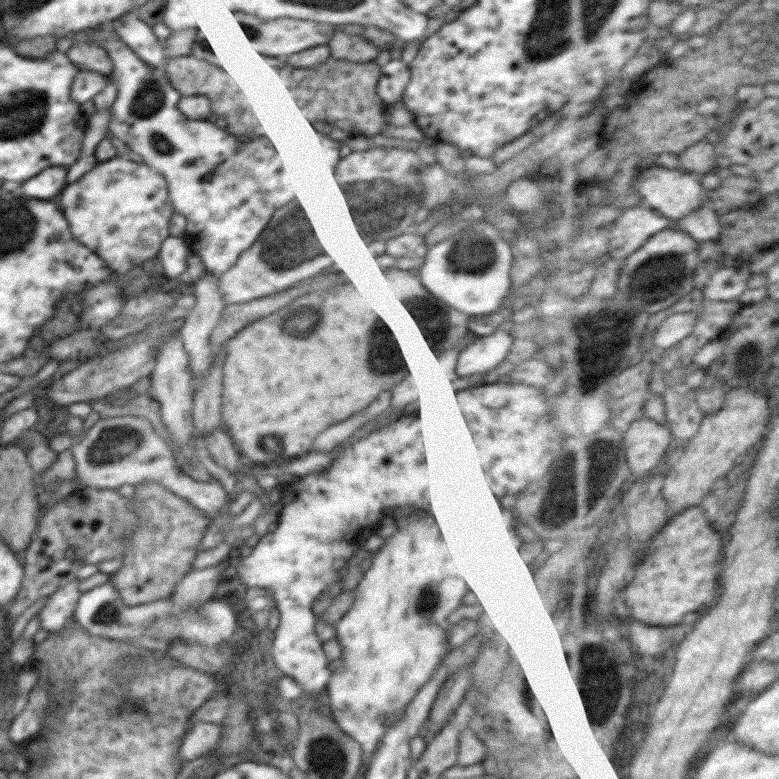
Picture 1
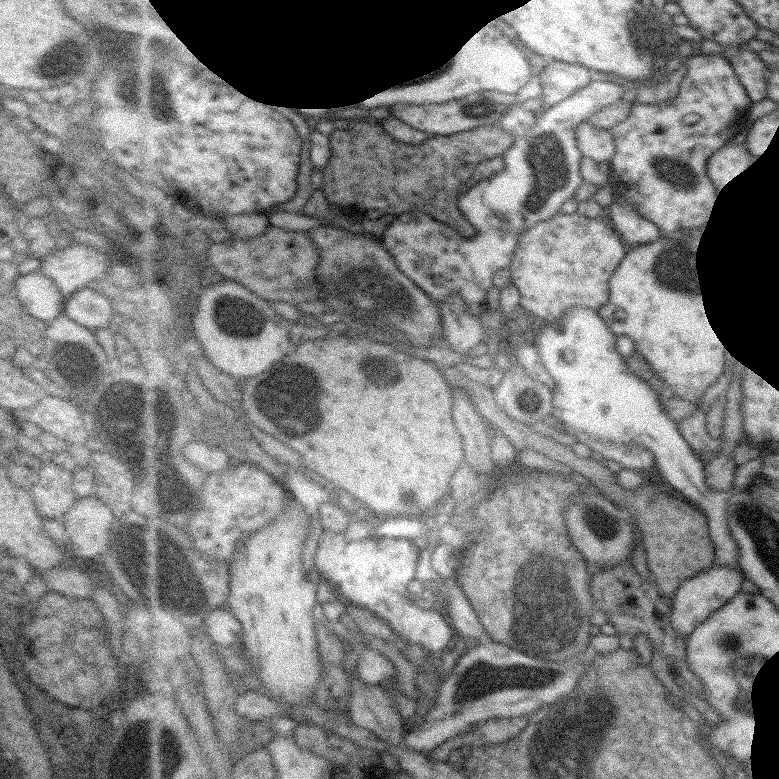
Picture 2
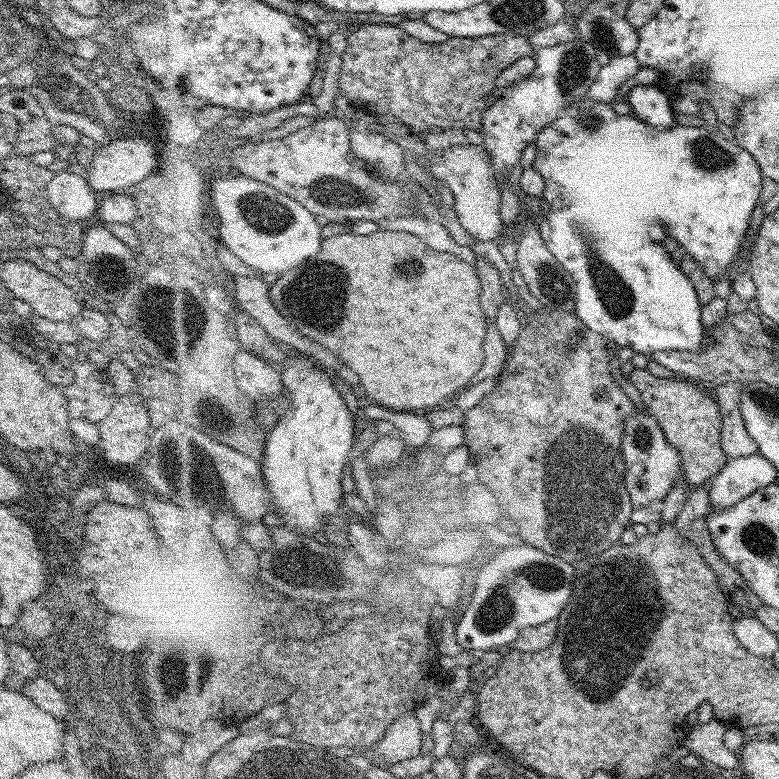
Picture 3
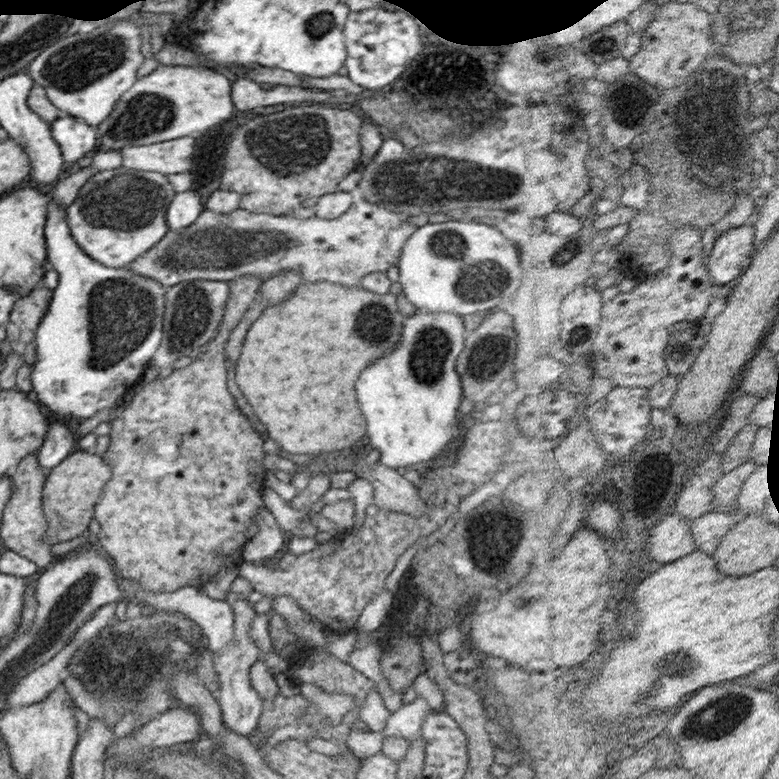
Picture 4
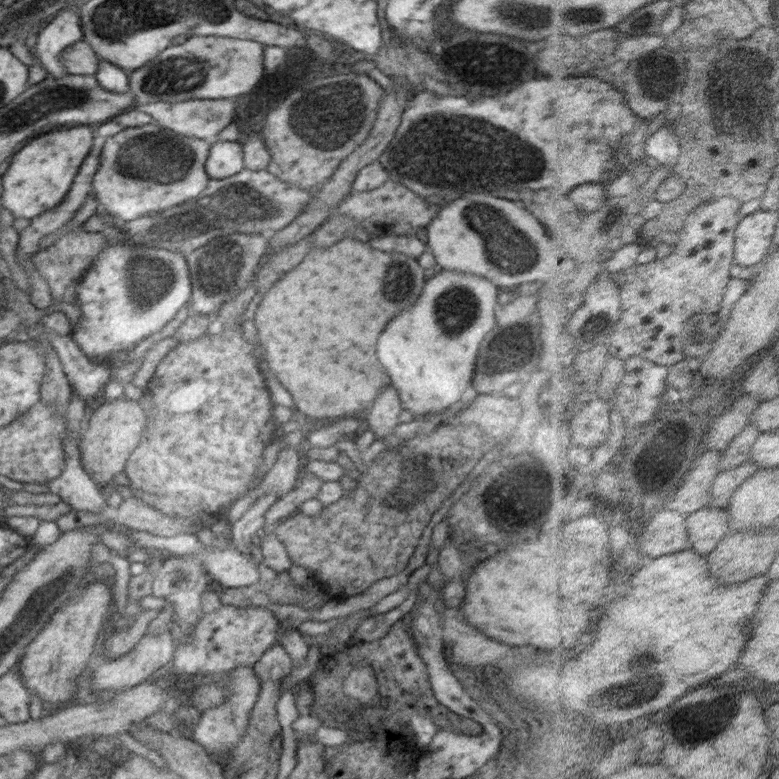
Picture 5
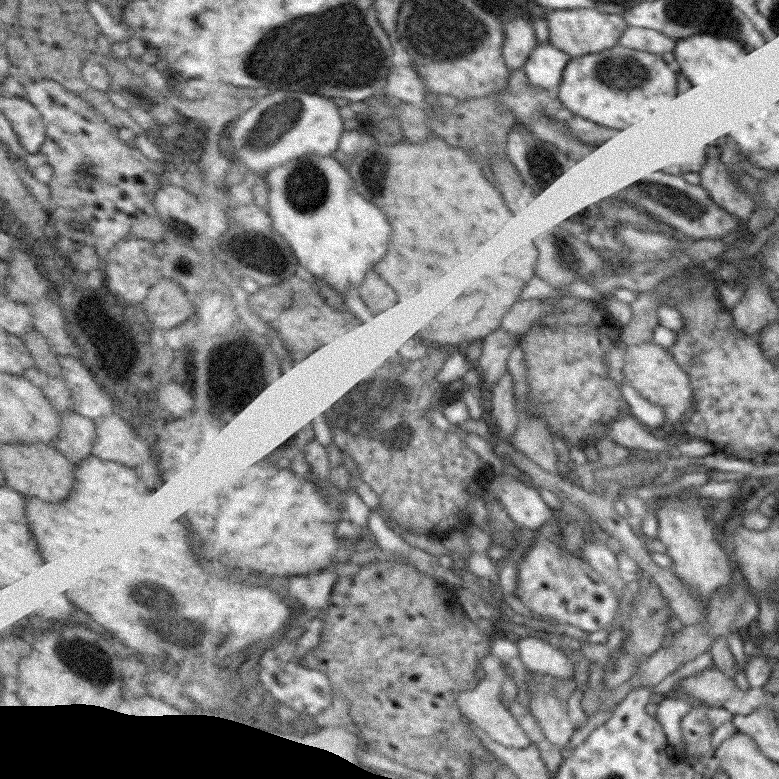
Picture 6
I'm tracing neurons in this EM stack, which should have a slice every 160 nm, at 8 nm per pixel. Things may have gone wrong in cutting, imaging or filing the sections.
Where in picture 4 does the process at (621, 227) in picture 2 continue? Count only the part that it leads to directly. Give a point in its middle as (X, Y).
(76, 137)

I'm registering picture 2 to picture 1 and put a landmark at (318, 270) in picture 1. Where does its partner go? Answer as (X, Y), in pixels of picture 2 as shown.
(369, 329)

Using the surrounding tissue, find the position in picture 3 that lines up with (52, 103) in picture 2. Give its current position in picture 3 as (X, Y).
(75, 11)

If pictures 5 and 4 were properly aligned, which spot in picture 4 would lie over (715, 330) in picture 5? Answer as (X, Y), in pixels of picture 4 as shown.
(691, 345)

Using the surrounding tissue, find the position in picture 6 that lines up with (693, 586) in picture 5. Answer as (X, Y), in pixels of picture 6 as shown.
(67, 483)

